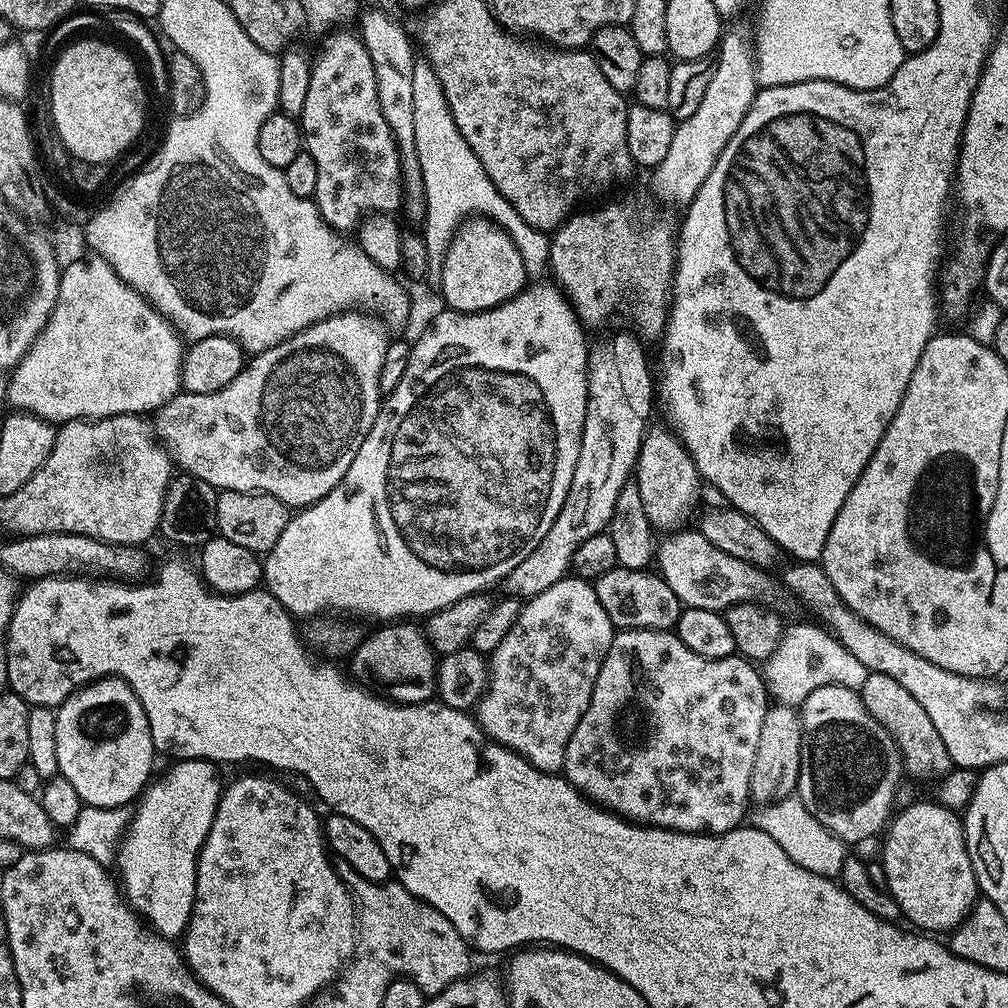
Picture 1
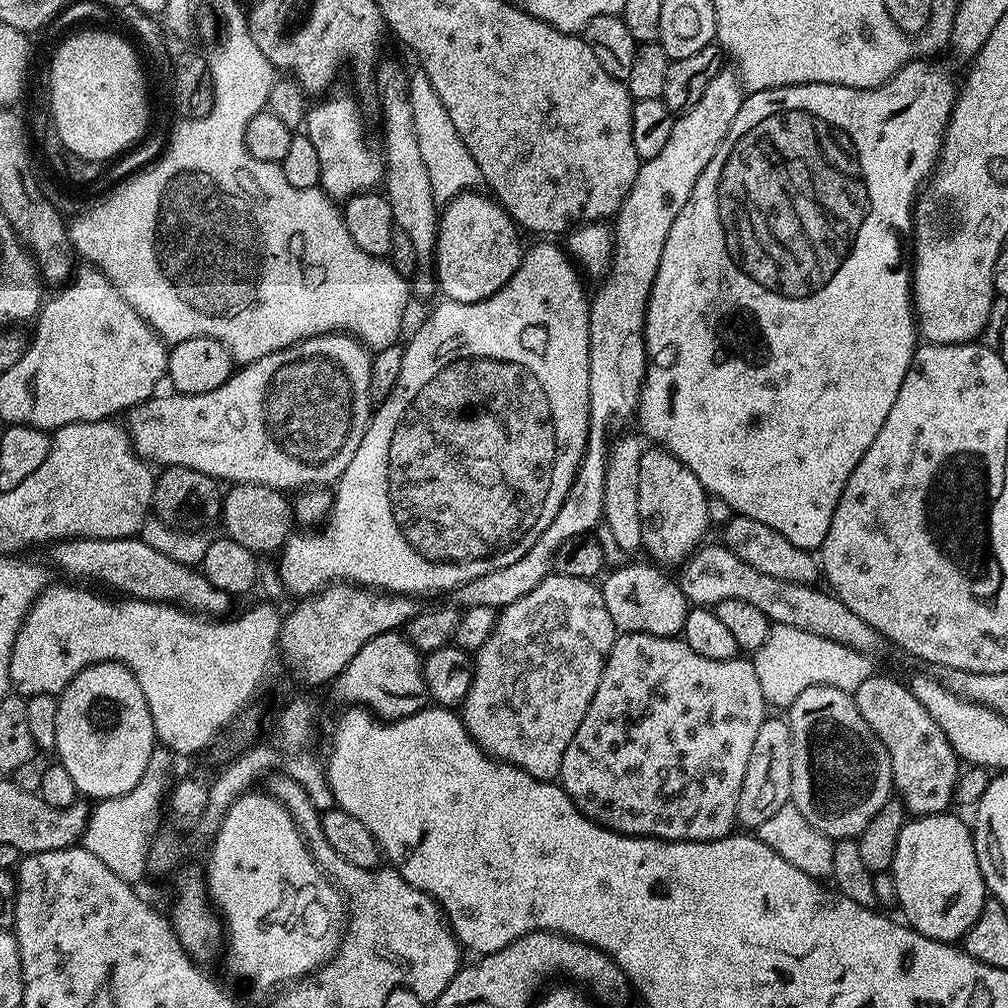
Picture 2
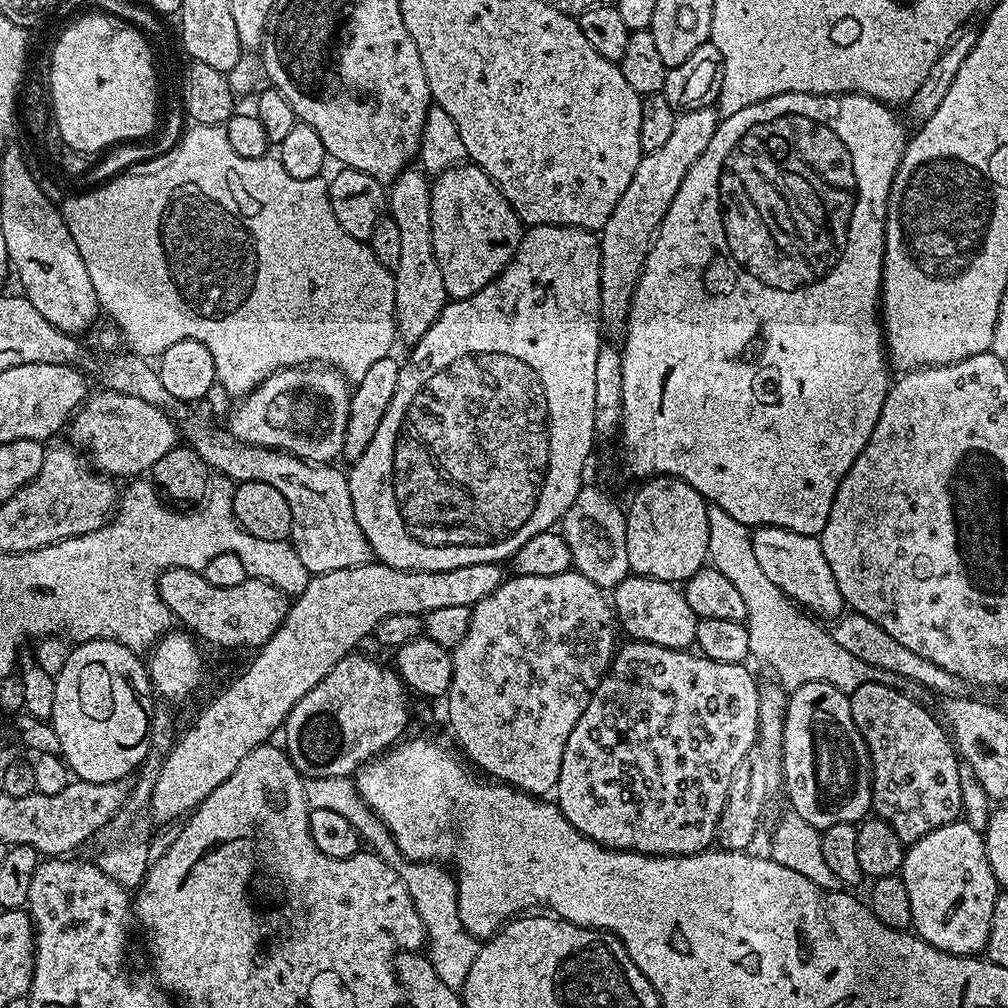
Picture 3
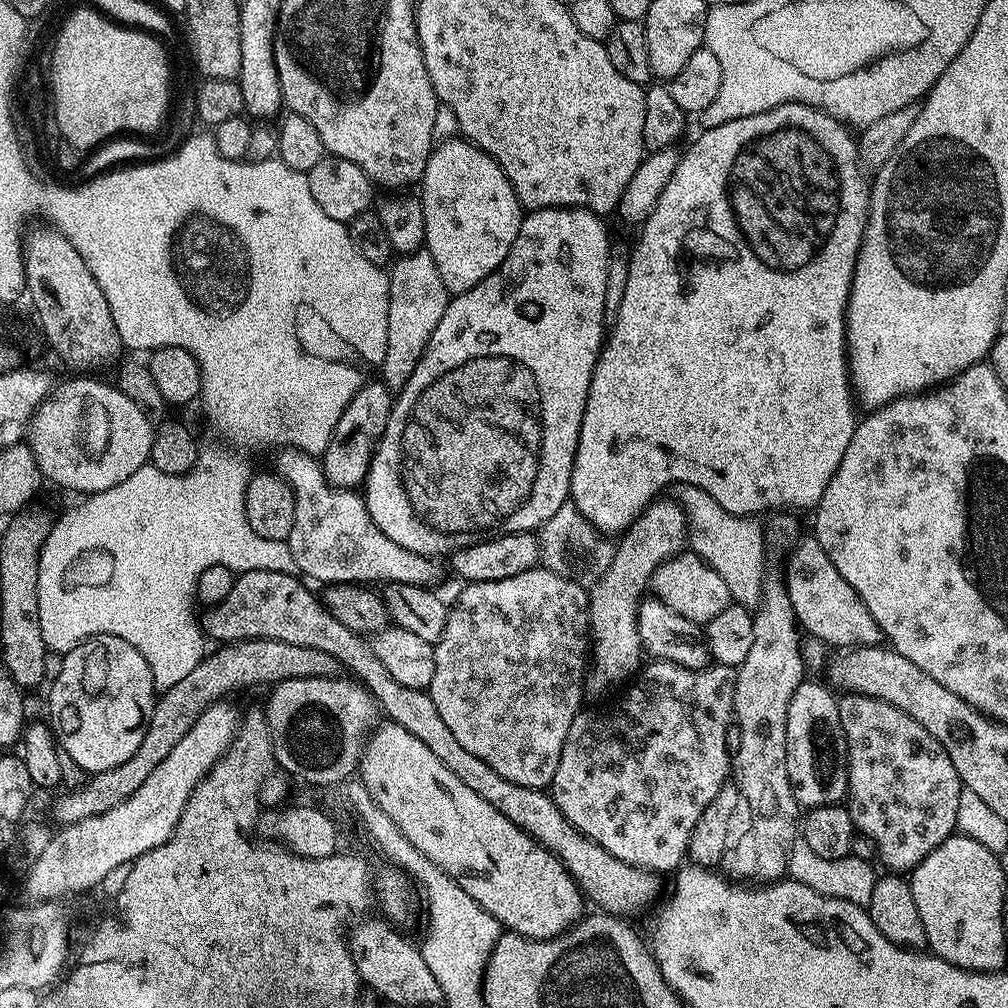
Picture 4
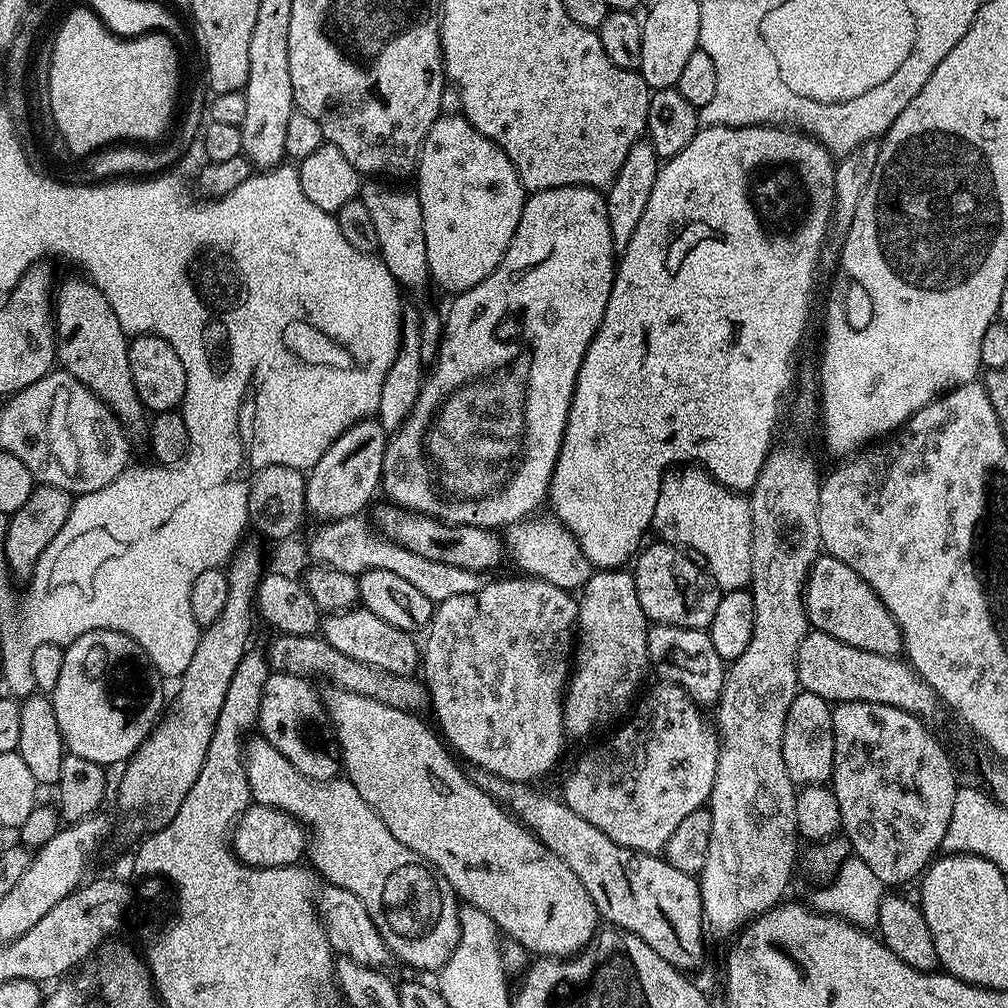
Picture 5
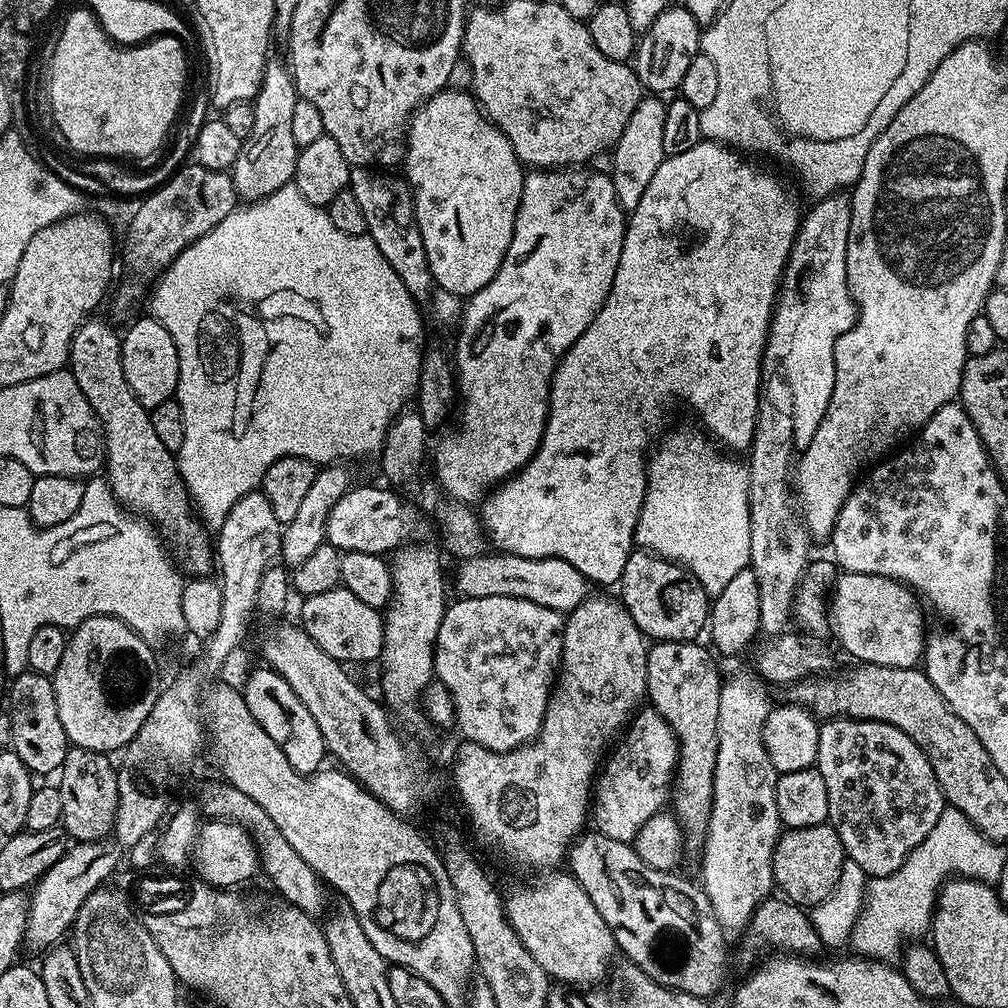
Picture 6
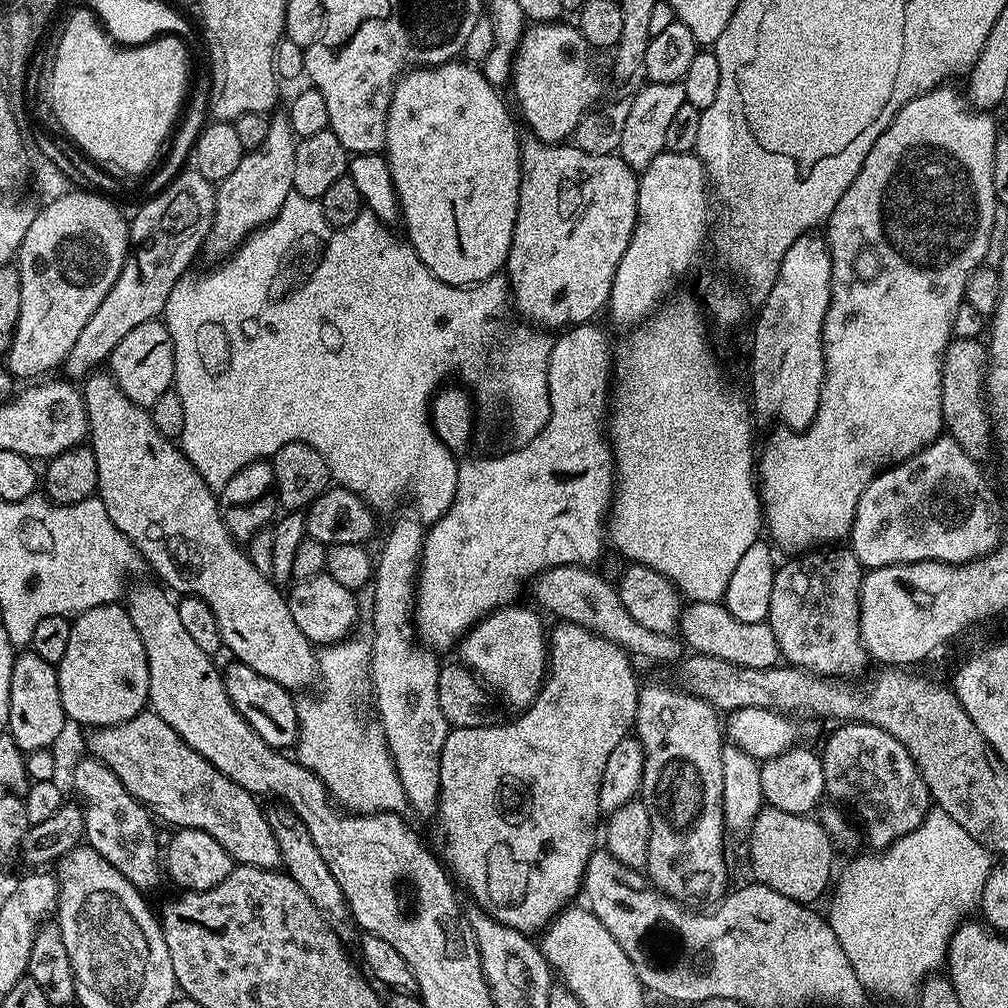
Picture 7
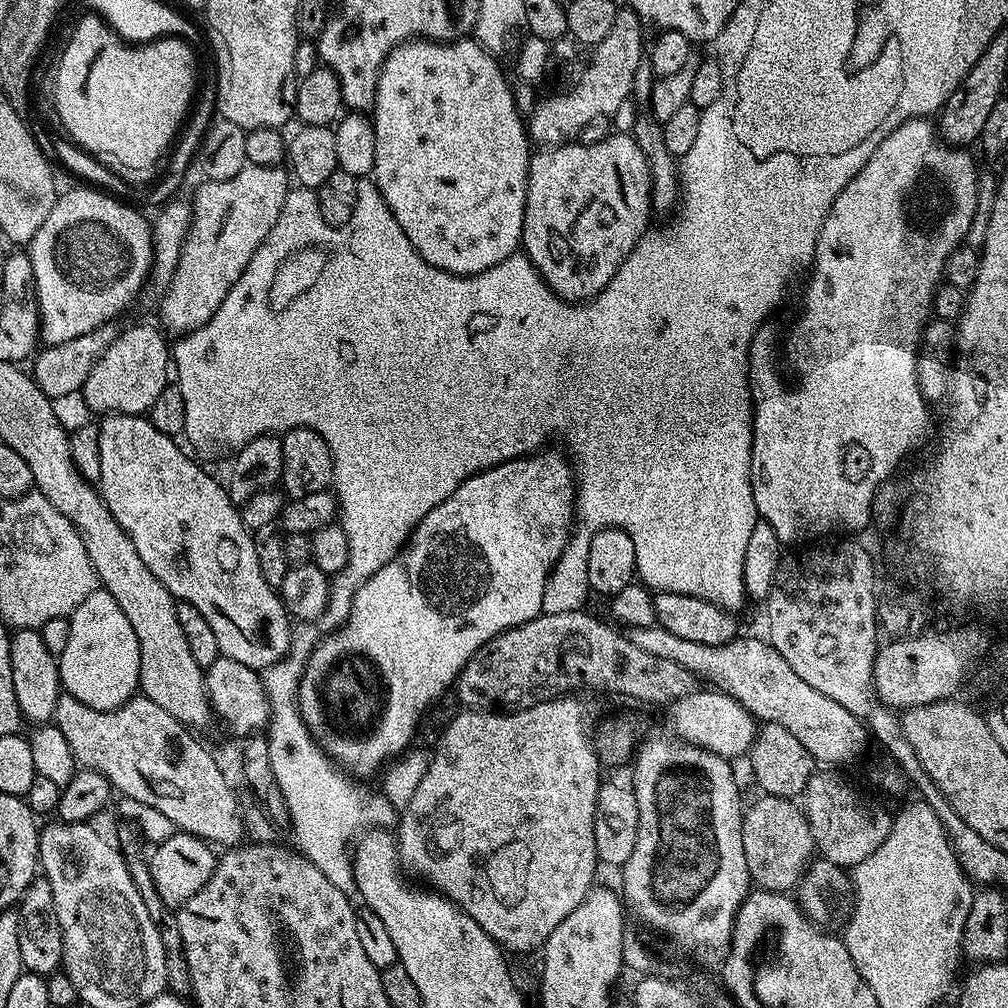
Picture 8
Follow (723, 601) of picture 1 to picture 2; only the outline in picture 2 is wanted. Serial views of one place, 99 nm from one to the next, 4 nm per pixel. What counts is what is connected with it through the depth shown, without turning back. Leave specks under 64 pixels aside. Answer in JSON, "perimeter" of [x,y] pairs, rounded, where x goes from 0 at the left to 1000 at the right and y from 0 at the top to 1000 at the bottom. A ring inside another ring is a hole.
{"perimeter":[[[710,540],[691,544],[674,564],[673,578],[680,593],[688,600],[709,601],[720,593],[736,593],[744,597],[744,601],[752,601],[766,619],[788,621],[788,625],[812,629],[848,647],[865,649],[872,645],[875,640],[873,627],[867,625],[863,617],[855,617],[855,613],[851,613],[851,609],[847,609],[847,605],[843,605],[824,586],[813,587],[813,582],[804,579],[785,579],[776,573],[764,573],[764,569],[740,562],[740,558],[736,558],[736,554],[729,552],[723,544]]]}

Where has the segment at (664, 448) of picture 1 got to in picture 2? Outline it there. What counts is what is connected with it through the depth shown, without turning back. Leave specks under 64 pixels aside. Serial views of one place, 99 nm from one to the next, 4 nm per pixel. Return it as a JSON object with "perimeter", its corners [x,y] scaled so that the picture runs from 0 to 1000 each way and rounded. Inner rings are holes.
{"perimeter":[[[650,442],[636,447],[635,457],[633,458],[633,510],[637,518],[637,544],[641,549],[644,548],[646,555],[652,561],[671,560],[675,562],[682,557],[683,553],[695,543],[698,531],[704,525],[702,515],[702,502],[704,499],[703,489],[699,488],[696,478],[688,474],[687,467],[673,454],[669,454],[664,448]]]}

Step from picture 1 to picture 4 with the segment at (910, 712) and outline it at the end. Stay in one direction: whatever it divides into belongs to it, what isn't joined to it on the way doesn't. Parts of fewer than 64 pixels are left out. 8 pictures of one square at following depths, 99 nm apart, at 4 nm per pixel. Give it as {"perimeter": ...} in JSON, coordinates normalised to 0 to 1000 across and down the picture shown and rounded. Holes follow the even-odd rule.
{"perimeter":[[[843,687],[832,691],[831,708],[835,712],[835,724],[841,741],[841,789],[839,801],[845,813],[846,822],[858,829],[868,841],[871,853],[885,867],[901,867],[910,861],[938,831],[949,824],[951,788],[954,783],[950,764],[942,756],[942,748],[903,712],[891,700],[863,692],[859,688]]]}

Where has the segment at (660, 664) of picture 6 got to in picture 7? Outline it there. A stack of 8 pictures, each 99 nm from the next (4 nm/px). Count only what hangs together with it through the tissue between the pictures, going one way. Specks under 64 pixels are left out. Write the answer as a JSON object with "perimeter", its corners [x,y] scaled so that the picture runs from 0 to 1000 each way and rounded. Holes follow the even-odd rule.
{"perimeter":[[[640,678],[636,682],[629,726],[634,733],[635,739],[639,742],[639,767],[637,768],[634,789],[637,791],[637,797],[641,800],[641,804],[645,808],[645,839],[643,840],[641,869],[650,884],[657,885],[660,889],[666,889],[672,895],[694,893],[697,889],[702,893],[707,893],[706,895],[710,895],[724,881],[724,878],[722,878],[722,853],[718,850],[718,829],[720,830],[720,822],[718,820],[718,800],[716,798],[716,748],[718,747],[720,738],[716,733],[716,714],[713,714],[713,712],[715,713],[711,703],[707,702],[704,696],[700,696],[696,692],[692,692],[688,688],[679,686],[674,681],[668,681],[666,683],[663,679],[642,680]]]}

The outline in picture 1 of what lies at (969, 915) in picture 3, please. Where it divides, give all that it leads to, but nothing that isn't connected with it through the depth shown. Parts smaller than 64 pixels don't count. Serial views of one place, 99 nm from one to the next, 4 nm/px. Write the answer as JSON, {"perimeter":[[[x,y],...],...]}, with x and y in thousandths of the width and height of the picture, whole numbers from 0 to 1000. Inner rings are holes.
{"perimeter":[[[908,796],[901,802],[894,802],[884,811],[883,816],[879,821],[879,828],[877,833],[877,849],[875,848],[875,856],[877,858],[877,876],[881,888],[888,891],[893,900],[894,910],[899,914],[902,913],[904,920],[909,923],[916,923],[921,927],[933,927],[929,925],[939,926],[941,923],[949,921],[960,909],[960,904],[964,902],[970,892],[970,882],[968,880],[968,868],[966,867],[966,859],[962,855],[962,847],[958,839],[958,831],[956,830],[956,815],[955,813],[947,805],[937,802],[936,799],[930,796],[924,798],[915,798],[915,796]]]}

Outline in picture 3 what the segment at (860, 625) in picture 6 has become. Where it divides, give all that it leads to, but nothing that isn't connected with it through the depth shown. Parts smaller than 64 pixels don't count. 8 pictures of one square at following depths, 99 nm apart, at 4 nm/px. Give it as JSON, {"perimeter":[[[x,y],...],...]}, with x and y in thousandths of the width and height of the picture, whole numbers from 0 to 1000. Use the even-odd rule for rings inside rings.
{"perimeter":[[[754,522],[746,528],[746,546],[756,569],[760,569],[760,573],[764,573],[764,577],[768,577],[768,581],[772,581],[787,599],[810,613],[828,613],[838,606],[831,577],[827,577],[827,565],[823,565],[823,558],[819,558],[819,550],[815,550],[813,532]]]}

